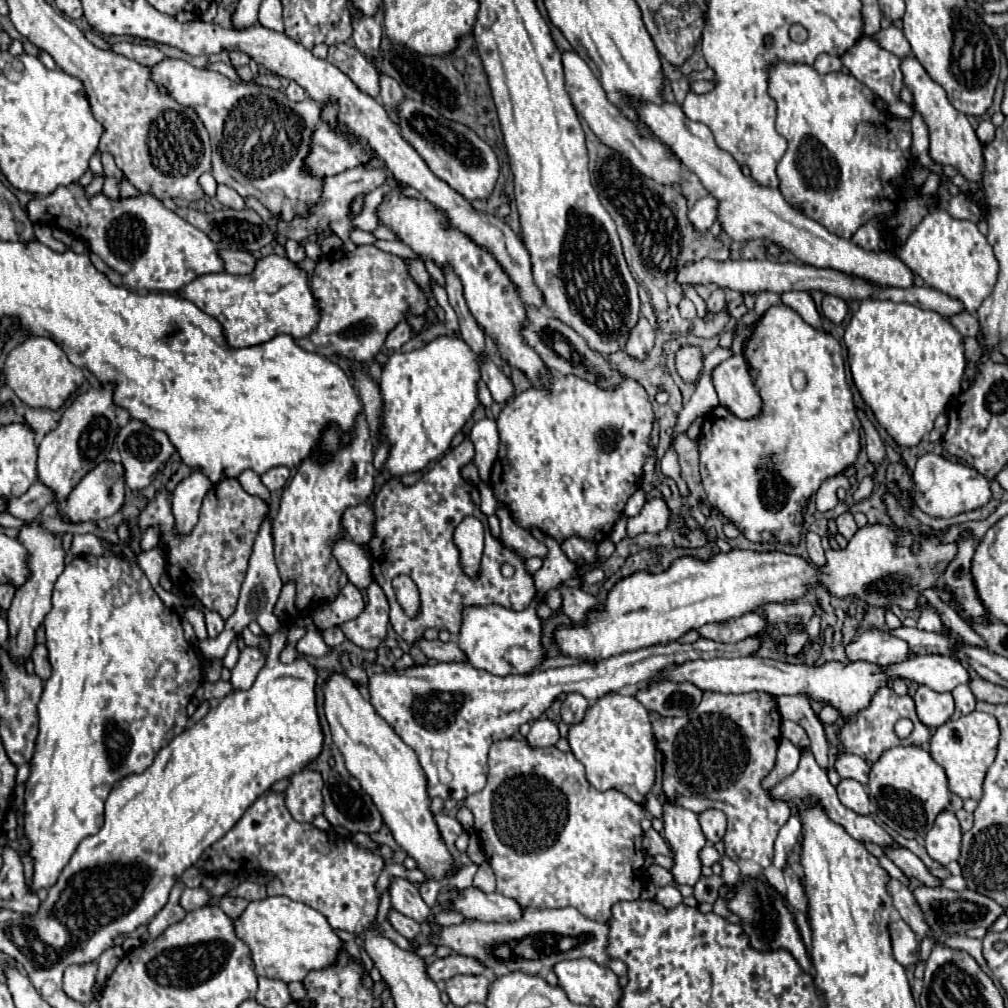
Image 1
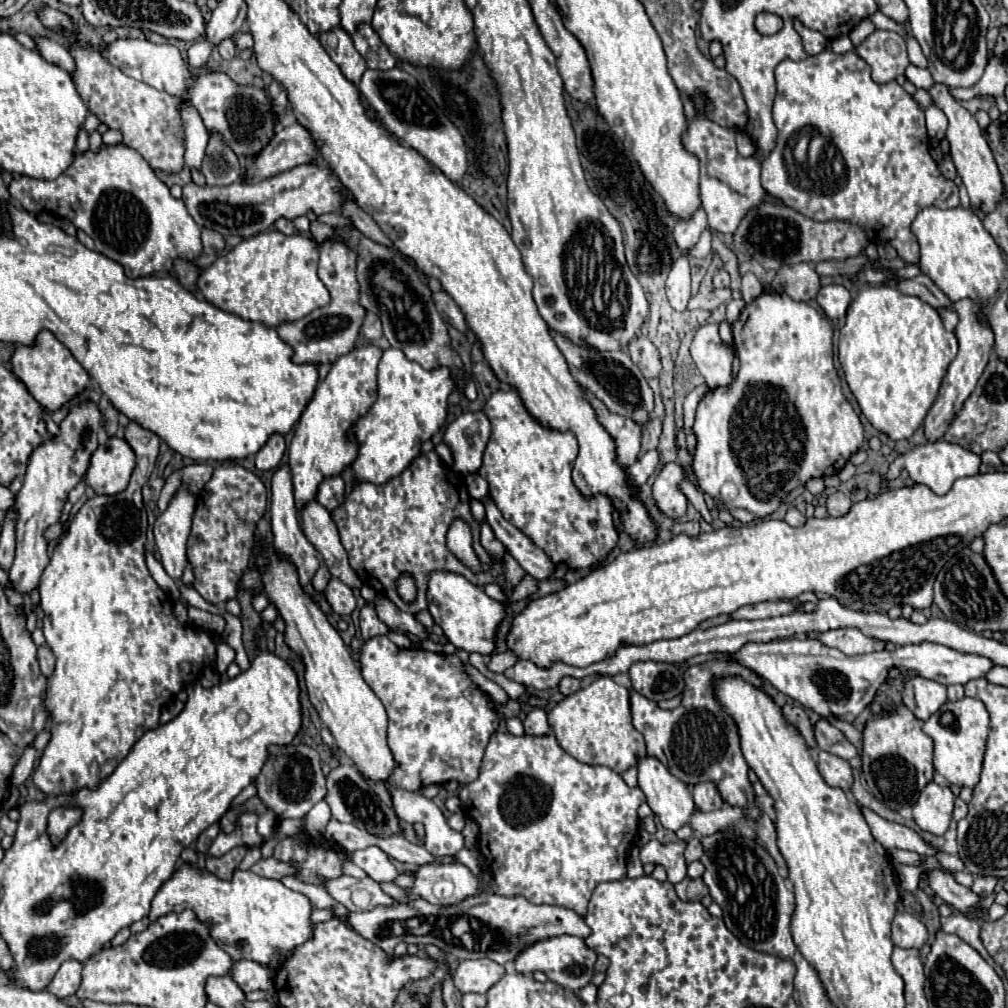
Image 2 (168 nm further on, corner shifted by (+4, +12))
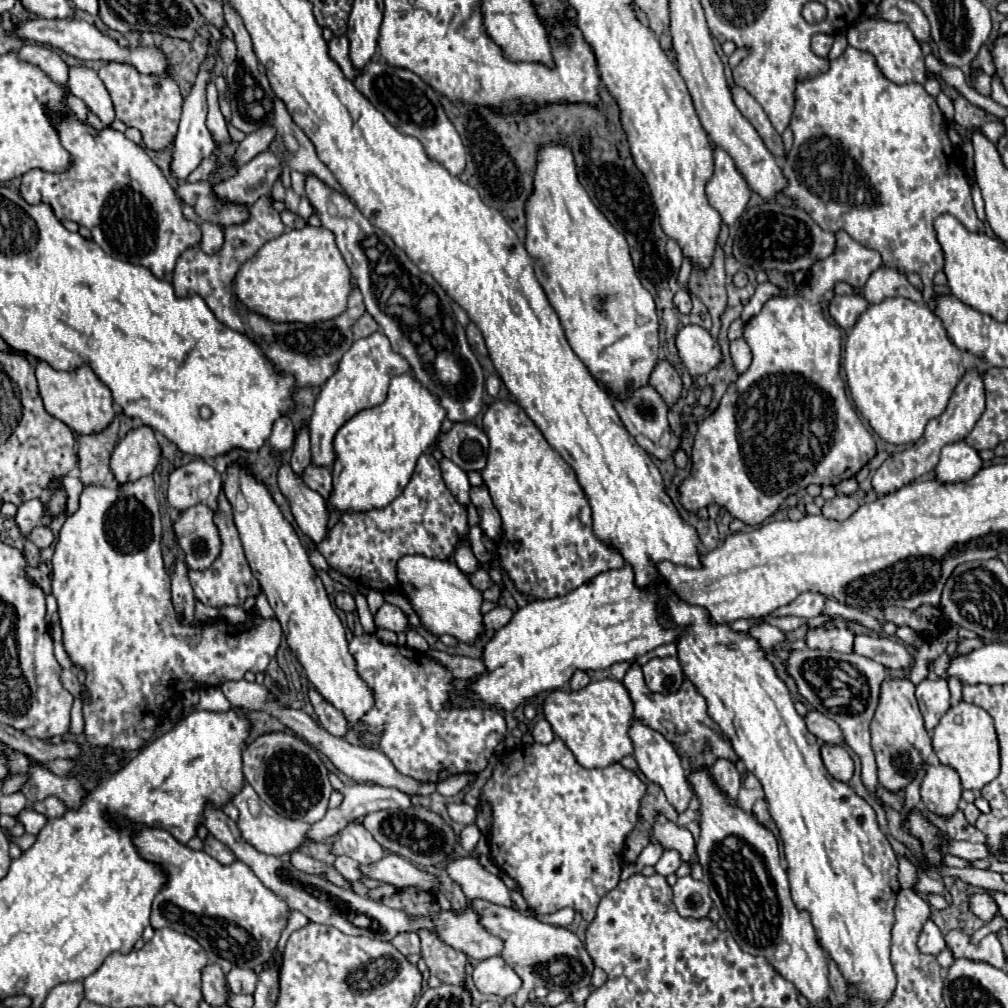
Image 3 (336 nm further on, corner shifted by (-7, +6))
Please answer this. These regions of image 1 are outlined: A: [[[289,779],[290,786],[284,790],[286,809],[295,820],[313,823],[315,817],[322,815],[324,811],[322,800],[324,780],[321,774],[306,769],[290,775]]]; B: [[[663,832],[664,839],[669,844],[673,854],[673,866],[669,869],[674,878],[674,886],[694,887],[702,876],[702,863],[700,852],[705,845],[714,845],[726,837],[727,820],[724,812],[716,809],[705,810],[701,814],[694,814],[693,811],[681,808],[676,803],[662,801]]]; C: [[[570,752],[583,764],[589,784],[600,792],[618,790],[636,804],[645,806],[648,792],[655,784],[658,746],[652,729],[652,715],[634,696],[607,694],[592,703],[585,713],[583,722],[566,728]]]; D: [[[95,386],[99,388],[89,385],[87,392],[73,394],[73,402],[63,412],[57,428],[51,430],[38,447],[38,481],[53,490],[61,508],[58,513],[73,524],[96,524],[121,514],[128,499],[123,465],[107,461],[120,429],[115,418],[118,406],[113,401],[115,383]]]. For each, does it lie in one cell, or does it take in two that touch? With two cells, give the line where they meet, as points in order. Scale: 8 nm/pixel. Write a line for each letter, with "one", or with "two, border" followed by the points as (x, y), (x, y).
A: one
B: two, border (698, 814), (698, 823), (708, 843)
C: one
D: two, border (106, 461), (103, 460), (95, 465), (70, 490), (60, 505)

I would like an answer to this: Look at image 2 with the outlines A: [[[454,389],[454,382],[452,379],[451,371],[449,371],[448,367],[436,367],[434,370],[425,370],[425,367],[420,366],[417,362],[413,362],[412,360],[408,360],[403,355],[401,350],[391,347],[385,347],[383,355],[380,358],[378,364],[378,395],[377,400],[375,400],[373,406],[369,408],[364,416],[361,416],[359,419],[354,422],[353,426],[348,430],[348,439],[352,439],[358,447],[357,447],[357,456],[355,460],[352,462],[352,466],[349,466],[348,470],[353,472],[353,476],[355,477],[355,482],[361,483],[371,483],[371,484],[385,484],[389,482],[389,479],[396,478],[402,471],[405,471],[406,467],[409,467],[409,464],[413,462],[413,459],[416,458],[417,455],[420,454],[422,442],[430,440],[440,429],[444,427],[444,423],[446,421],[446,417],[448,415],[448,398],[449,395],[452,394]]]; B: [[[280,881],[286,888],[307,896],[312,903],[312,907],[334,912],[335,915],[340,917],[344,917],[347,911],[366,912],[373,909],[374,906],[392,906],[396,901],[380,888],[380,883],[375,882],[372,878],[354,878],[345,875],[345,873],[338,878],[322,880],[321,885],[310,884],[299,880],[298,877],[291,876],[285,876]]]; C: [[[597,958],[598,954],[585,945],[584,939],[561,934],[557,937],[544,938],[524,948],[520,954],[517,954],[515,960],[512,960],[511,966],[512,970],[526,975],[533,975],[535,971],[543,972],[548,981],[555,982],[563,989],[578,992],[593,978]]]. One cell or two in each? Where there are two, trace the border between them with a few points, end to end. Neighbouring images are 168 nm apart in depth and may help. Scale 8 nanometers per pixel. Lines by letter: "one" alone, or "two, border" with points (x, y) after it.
A: one
B: two, border (321, 885), (334, 898), (348, 910)
C: one

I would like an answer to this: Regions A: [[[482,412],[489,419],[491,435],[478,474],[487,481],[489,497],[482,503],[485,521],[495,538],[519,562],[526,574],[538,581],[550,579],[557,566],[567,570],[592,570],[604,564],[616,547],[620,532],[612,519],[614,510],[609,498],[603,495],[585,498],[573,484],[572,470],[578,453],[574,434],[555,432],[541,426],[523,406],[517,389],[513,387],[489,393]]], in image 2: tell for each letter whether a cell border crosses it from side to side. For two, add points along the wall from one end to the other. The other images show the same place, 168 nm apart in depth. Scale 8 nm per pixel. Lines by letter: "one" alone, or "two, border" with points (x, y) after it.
A: two, border (489, 496), (500, 513), (524, 533), (548, 557), (555, 567)

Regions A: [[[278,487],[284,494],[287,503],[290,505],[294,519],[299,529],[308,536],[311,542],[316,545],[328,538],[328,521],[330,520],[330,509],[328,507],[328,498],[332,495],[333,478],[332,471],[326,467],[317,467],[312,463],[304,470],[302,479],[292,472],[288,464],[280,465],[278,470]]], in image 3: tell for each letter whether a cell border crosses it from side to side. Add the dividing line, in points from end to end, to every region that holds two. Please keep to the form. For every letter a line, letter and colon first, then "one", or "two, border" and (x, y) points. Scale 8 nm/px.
A: two, border (300, 479), (314, 491), (327, 500)

